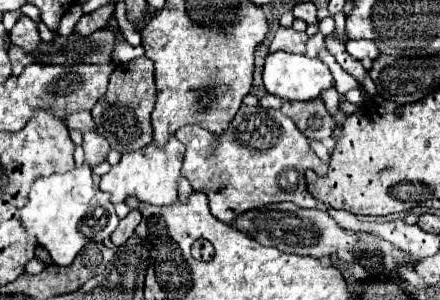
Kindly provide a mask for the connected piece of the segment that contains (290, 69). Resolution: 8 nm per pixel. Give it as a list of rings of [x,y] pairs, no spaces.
[[[285,51],[269,53],[263,65],[263,85],[267,93],[277,95],[287,101],[309,101],[321,97],[321,91],[333,87],[333,75],[327,65],[319,59],[309,59],[307,55],[293,55]]]

